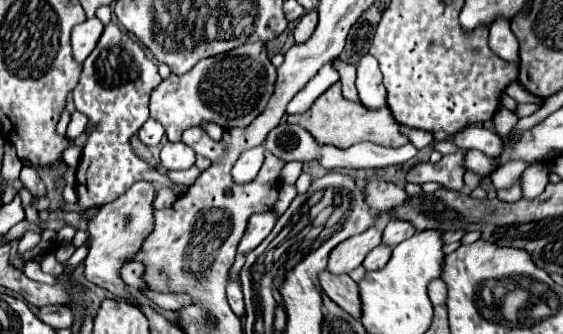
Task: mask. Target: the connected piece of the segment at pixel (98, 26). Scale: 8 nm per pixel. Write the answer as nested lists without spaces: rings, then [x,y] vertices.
[[[97,16],[87,18],[85,22],[81,22],[73,28],[71,42],[73,42],[73,56],[77,62],[83,62],[93,52],[93,48],[97,46],[97,42],[101,38],[103,28],[105,26],[101,24],[101,20]]]

